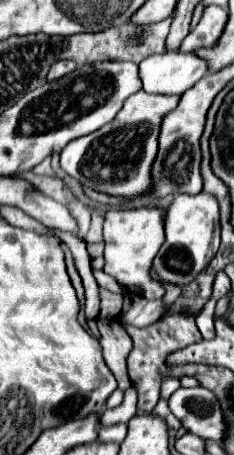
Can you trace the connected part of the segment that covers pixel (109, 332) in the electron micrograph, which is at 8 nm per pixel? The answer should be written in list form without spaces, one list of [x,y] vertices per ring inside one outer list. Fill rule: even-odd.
[[[117,318],[98,319],[97,326],[104,361],[117,379],[118,388],[125,391],[132,385],[126,367],[126,357],[133,347],[132,340]]]

